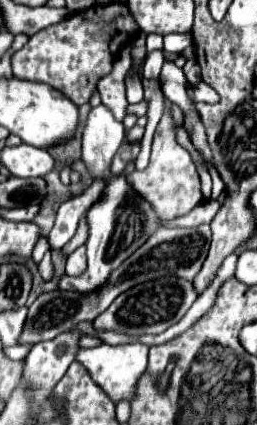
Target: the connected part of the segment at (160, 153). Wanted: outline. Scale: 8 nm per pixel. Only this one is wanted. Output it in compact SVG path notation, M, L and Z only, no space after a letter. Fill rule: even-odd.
M168 113L160 119L158 129L154 133L150 165L144 171L130 173L128 179L130 179L132 187L142 197L146 197L146 201L150 201L154 205L154 209L158 211L158 215L162 219L176 219L176 217L188 215L202 201L200 177L198 177L198 171L196 171L196 165L194 165L190 153L176 143L174 121L170 119Z

